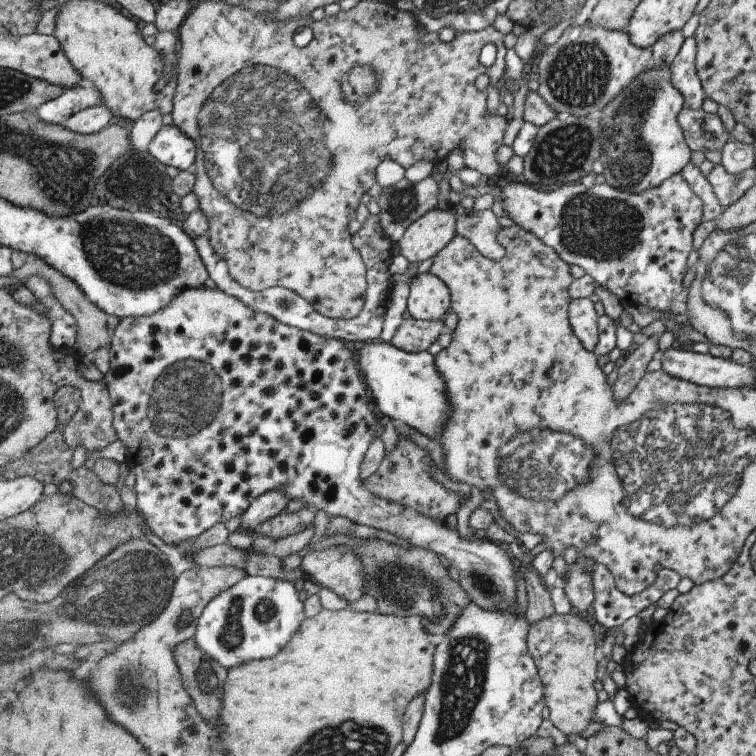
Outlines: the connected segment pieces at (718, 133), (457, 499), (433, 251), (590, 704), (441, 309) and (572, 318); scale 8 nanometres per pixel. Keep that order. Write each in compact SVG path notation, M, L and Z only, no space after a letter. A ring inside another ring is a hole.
M681 108L677 114L677 124L691 152L719 150L729 142L729 134L723 128L717 114L705 114L703 110Z
M401 436L395 452L391 452L385 458L379 472L375 472L371 476L367 486L371 488L371 492L375 492L381 498L399 502L407 508L419 510L419 512L435 518L435 520L445 522L447 516L451 516L451 514L459 512L459 508L463 508L463 500L461 500L461 494L457 494L455 490L445 488L441 482L437 482L433 478L433 466L431 464L433 464L433 458L425 448L421 448L415 440L411 440L407 436Z
M437 208L425 214L409 226L405 236L399 238L401 256L407 258L409 264L437 258L437 254L443 254L443 250L455 242L455 236L459 236L457 222L457 214L449 210Z
M551 614L549 618L539 620L531 626L529 652L539 664L539 676L543 680L543 690L547 692L547 720L565 736L581 734L595 710L595 638L591 626L583 616L569 614Z
M419 274L411 282L409 314L415 320L443 322L453 310L451 288L435 274Z
M589 298L571 300L567 314L569 314L569 328L573 328L575 336L579 338L579 344L583 344L583 348L593 352L597 344L597 314L593 310L591 300Z

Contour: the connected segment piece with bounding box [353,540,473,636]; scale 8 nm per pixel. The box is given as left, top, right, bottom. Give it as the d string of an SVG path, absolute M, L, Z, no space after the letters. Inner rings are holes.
M371 540L363 546L353 548L363 558L367 574L365 596L373 596L383 616L425 616L435 636L451 634L455 622L467 606L471 596L461 588L461 582L451 574L451 568L441 560L439 554L427 548L403 548L383 540Z

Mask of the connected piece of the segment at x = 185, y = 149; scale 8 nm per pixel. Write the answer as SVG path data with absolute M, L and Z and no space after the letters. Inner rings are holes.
M165 126L151 142L151 150L149 154L163 166L171 166L177 168L179 174L193 170L195 166L195 156L197 152L197 144L193 138L189 138L181 128L173 126Z

